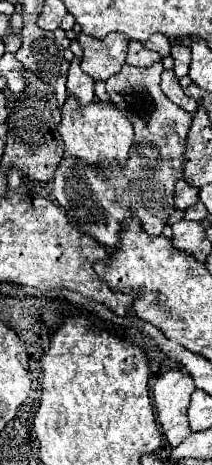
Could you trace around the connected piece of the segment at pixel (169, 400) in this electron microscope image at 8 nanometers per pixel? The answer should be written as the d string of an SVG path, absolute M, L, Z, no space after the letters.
M166 369L154 385L158 423L172 447L178 447L192 431L188 425L188 405L194 393L192 377L182 369Z

